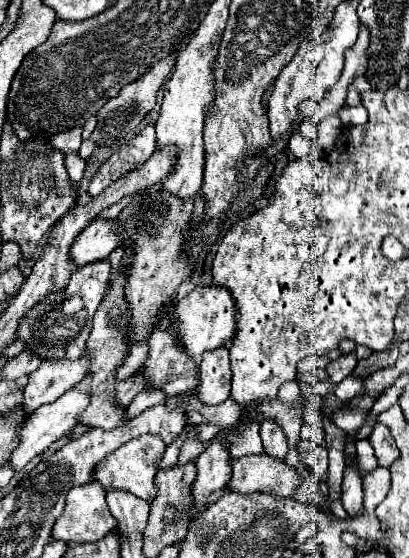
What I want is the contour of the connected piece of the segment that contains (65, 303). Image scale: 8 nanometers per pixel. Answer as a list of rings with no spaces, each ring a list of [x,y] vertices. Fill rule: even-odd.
[[[109,259],[79,267],[79,271],[75,271],[75,275],[71,277],[65,293],[51,293],[43,303],[35,305],[21,319],[17,339],[25,341],[27,347],[43,355],[43,359],[59,359],[63,357],[65,351],[67,351],[67,357],[77,359],[85,351],[85,345],[91,333],[91,319],[103,295],[107,293],[109,277],[111,277]]]

